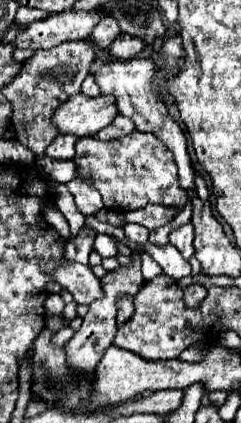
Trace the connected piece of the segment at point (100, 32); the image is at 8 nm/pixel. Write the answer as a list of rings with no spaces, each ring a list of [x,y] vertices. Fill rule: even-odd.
[[[103,18],[95,26],[95,30],[91,34],[91,42],[101,46],[101,48],[107,48],[113,42],[113,38],[117,38],[117,34],[121,34],[121,28],[117,26],[117,20],[115,18]]]

